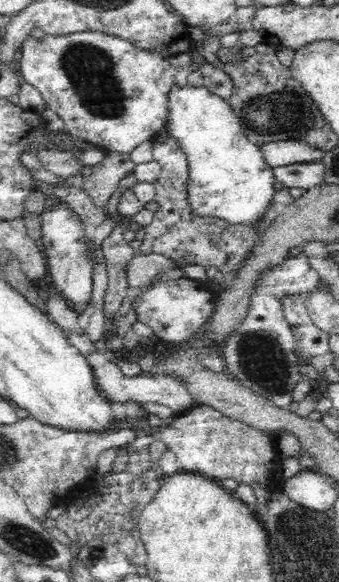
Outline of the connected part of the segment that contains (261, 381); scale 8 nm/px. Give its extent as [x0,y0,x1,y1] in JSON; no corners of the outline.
[219,252,321,411]

